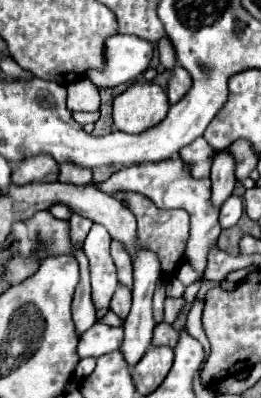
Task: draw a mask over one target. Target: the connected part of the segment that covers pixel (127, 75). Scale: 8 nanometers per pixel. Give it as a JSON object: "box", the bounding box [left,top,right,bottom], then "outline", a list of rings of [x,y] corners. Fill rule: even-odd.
{"box":[86,35,154,87],"outline":[[[112,35],[106,41],[106,69],[88,71],[86,77],[98,87],[114,87],[136,79],[146,71],[154,53],[152,41],[142,41],[142,37]]]}

